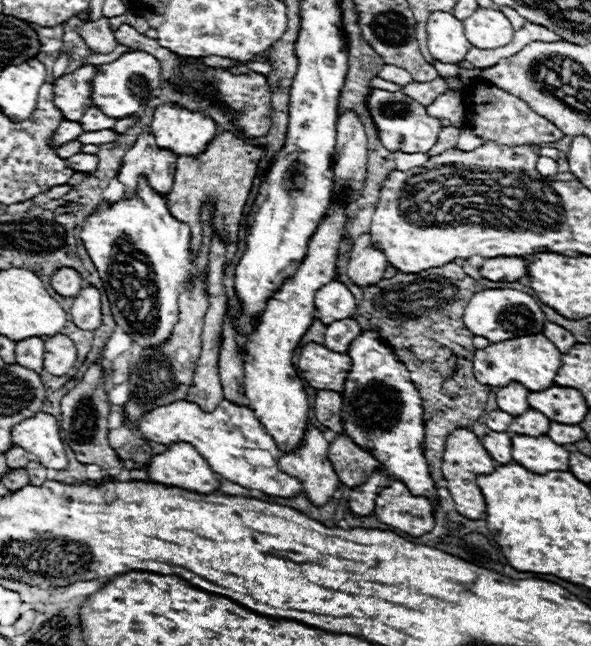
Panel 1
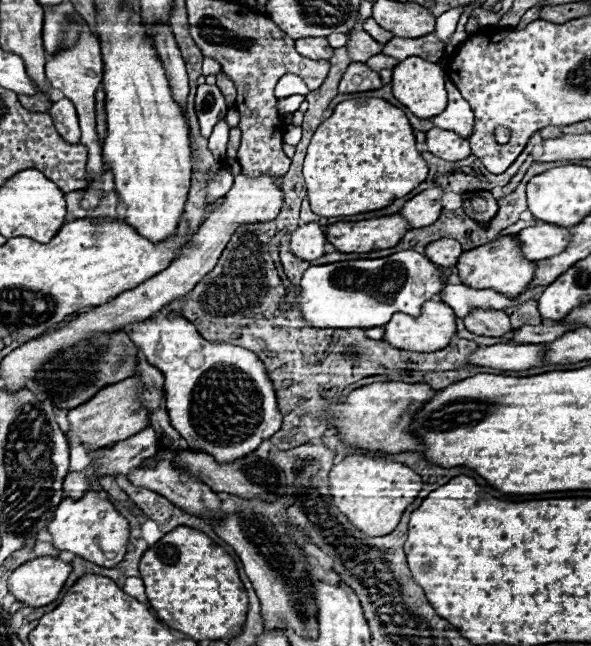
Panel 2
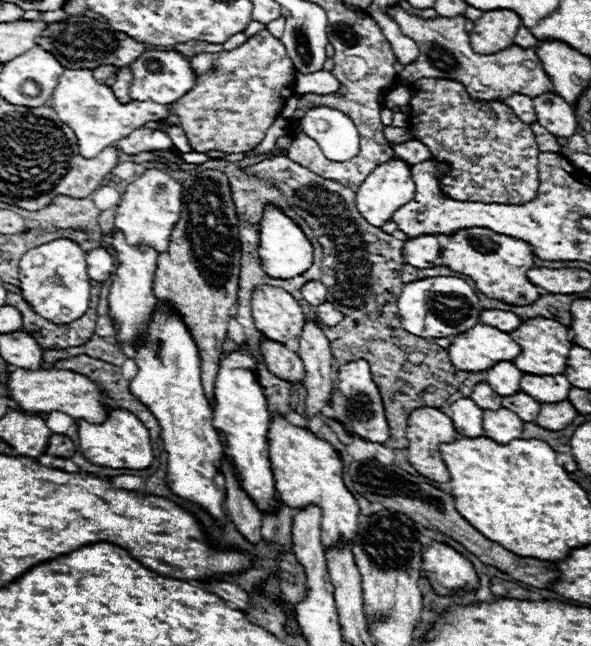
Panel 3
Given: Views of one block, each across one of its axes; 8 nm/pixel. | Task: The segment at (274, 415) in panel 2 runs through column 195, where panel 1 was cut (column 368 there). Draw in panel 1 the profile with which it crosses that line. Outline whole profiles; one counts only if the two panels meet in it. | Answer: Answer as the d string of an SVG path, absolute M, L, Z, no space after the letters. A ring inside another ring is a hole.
M372 328L364 330L354 344L350 344L348 356L352 358L352 368L348 374L348 380L352 384L346 384L346 390L342 394L342 424L344 432L364 450L368 450L378 462L382 462L390 476L394 480L402 480L410 492L414 494L424 494L430 500L436 498L436 486L430 478L428 464L424 458L424 420L422 420L422 398L418 390L414 388L410 380L410 372L406 366L398 360L398 356L392 352L392 348L380 338L380 334Z

